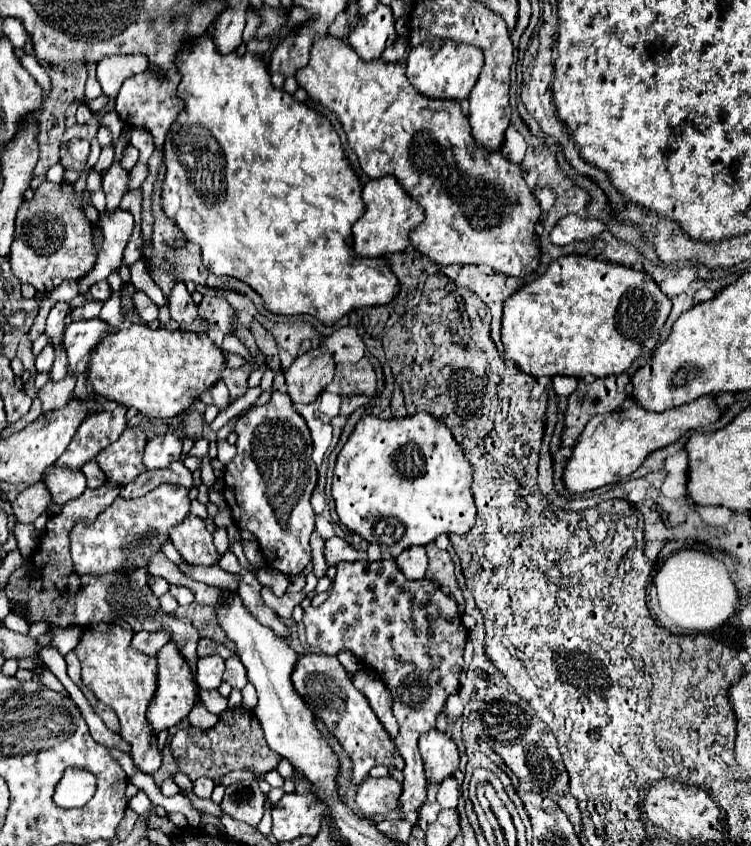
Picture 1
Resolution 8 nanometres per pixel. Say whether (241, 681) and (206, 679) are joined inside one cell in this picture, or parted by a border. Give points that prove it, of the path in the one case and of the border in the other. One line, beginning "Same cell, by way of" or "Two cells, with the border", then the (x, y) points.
Two cells, with the border (224, 681), (223, 675), (226, 669), (226, 660)

